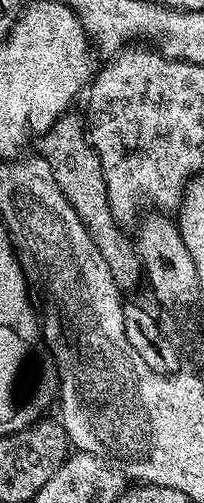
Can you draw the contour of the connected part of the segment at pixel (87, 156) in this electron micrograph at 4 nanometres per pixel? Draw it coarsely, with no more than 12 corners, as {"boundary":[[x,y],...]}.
{"boundary":[[63,114],[39,153],[124,292],[140,256],[112,214],[85,119]]}

